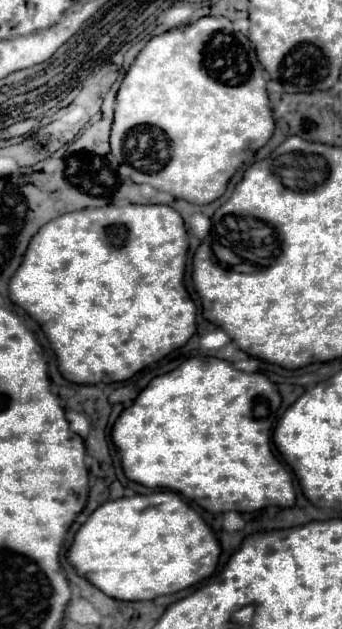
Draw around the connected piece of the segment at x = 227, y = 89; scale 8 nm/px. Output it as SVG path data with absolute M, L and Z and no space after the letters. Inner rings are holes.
M201 17L191 25L151 37L119 87L111 153L119 163L135 169L131 171L135 183L149 183L177 199L207 205L223 195L229 179L247 161L247 153L257 153L273 137L275 121L267 81L269 73L261 69L253 43L227 17Z

